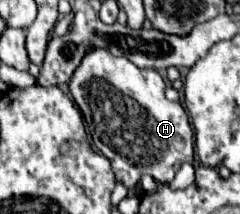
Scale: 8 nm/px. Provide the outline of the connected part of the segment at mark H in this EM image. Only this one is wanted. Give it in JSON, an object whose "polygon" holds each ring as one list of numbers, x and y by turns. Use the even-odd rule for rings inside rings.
{"polygon":[[90,48,72,74,68,88,84,120,88,122,92,142,110,160,116,182,122,182,128,190,140,184,142,174,152,176,160,184,168,184,184,162,194,162,194,132,190,126,190,118,180,102,170,102,166,98,166,84,156,70,138,68,128,58,118,58,106,48]]}

